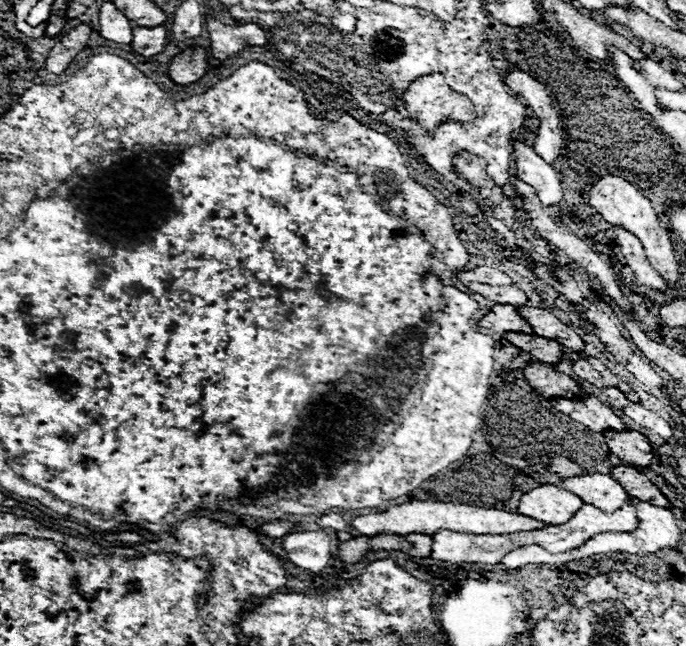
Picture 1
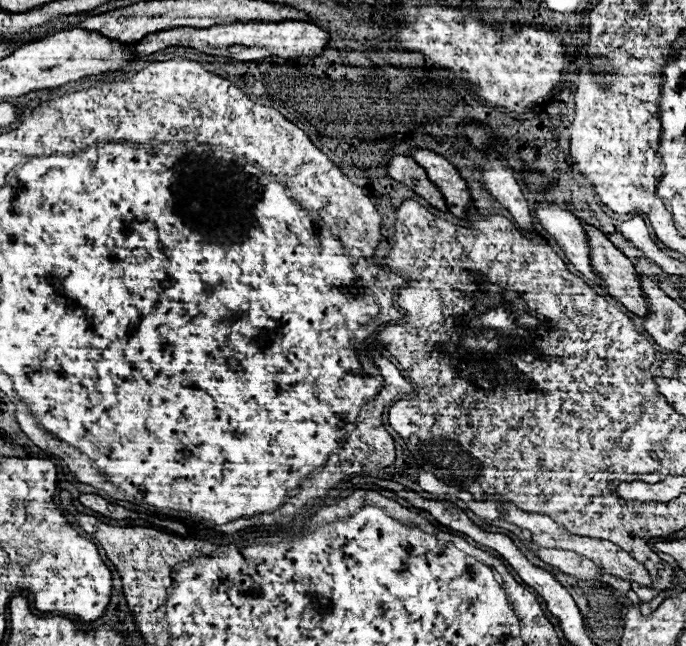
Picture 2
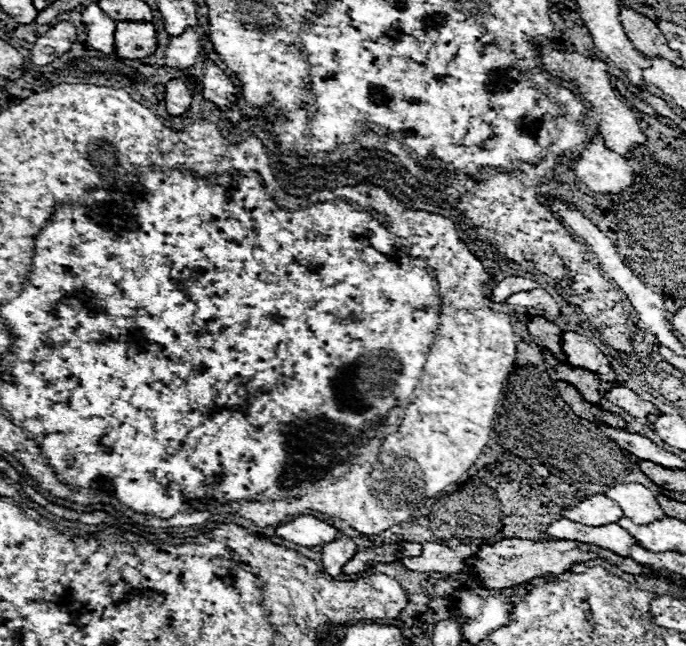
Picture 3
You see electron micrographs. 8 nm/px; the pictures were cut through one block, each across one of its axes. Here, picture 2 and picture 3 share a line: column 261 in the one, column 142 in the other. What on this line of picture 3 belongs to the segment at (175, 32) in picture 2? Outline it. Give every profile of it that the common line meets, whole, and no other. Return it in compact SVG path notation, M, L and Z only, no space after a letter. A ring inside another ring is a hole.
M118 22L116 52L120 58L142 60L156 52L158 36L152 22Z

